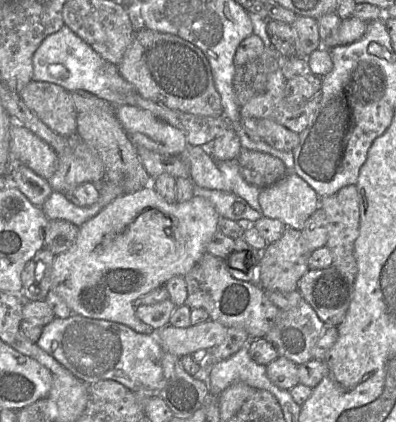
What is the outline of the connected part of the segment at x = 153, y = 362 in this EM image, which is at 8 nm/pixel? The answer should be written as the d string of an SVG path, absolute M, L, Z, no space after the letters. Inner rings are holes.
M72 313L68 318L55 318L42 329L37 346L53 357L59 364L86 384L100 380L114 380L133 392L151 389L160 391L165 386L161 358L164 352L158 340L158 331L150 334L139 333L132 328L116 322L91 319Z

